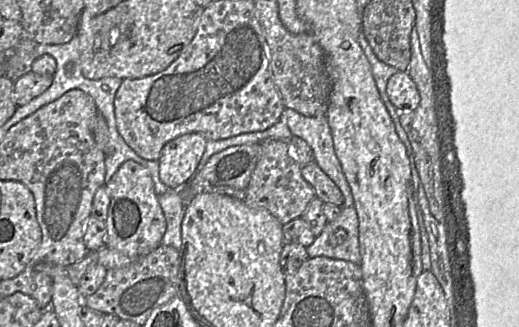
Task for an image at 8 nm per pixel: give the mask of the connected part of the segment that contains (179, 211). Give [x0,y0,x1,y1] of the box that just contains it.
[158,190,185,249]

